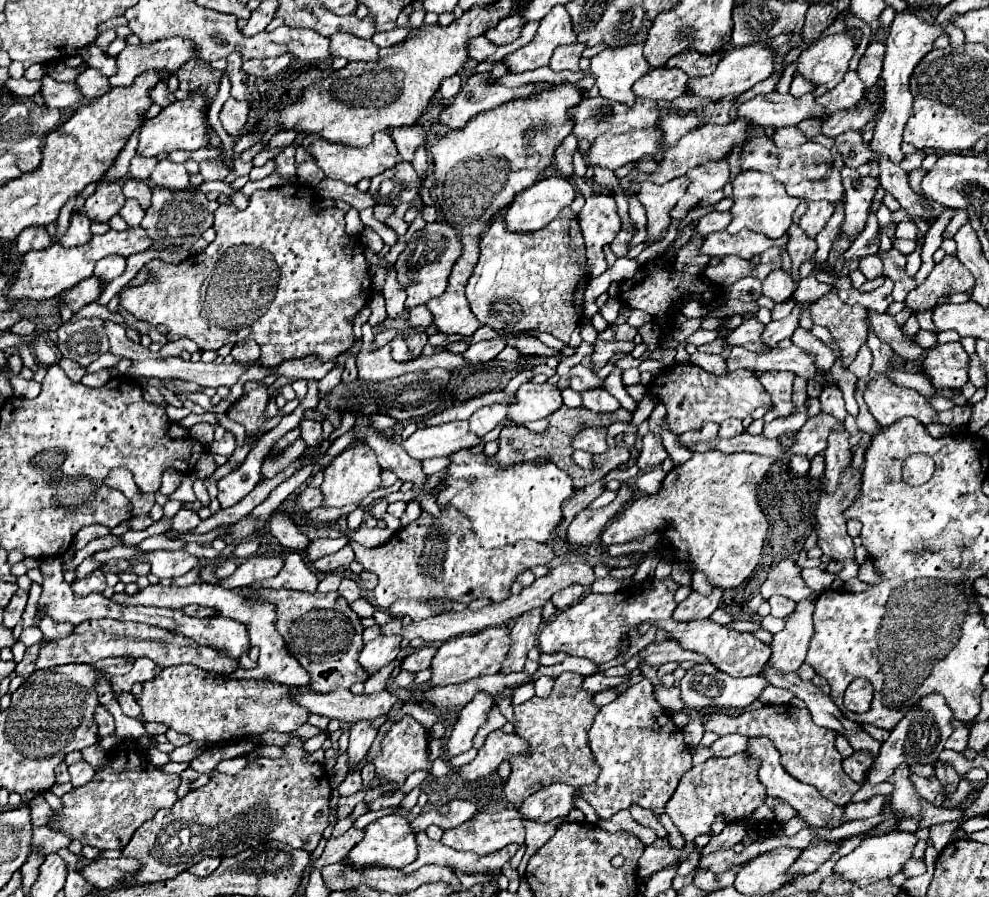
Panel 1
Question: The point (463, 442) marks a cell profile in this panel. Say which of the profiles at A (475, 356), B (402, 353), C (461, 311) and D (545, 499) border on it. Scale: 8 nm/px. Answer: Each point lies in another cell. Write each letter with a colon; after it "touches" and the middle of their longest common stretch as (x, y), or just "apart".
A: apart
B: apart
C: apart
D: touches (458, 450)

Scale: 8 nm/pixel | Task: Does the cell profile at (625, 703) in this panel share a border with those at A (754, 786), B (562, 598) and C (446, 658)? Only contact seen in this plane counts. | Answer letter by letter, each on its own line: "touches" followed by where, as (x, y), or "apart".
A: touches (676, 788)
B: apart
C: apart

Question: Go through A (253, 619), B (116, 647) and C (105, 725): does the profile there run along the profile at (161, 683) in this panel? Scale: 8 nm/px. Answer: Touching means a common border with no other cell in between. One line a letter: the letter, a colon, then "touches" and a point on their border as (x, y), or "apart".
A: touches (258, 679)
B: touches (192, 665)
C: apart

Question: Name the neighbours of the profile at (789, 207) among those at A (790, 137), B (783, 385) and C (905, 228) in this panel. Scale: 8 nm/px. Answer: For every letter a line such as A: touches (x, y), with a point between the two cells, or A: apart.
A: apart
B: apart
C: apart

